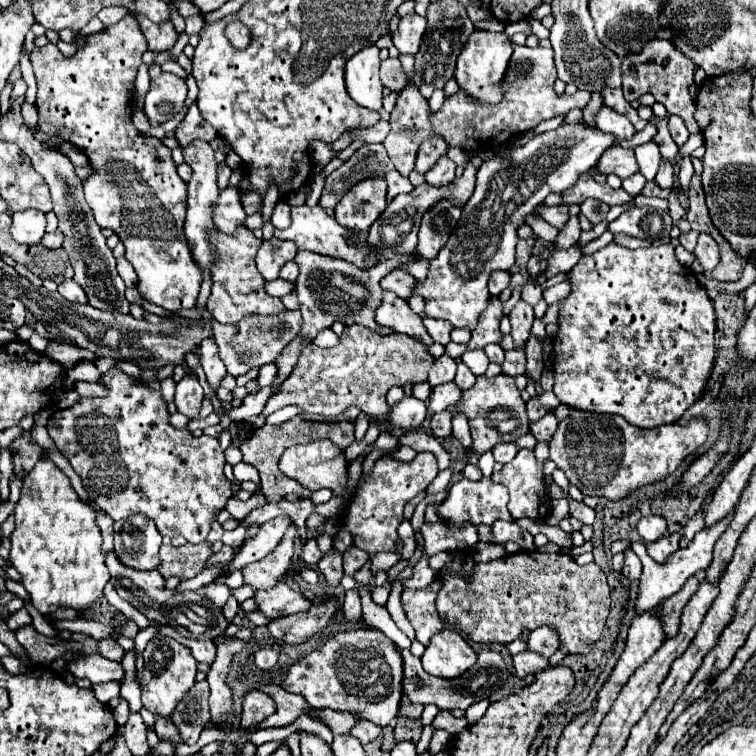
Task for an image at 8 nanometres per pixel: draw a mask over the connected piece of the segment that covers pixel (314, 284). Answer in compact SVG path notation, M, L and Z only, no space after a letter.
M299 250L297 256L295 256L295 262L299 266L299 276L297 276L297 298L299 298L299 304L301 304L301 316L303 316L303 322L301 322L301 330L299 330L299 336L293 338L293 340L283 349L283 352L277 356L275 364L277 364L277 378L273 380L271 388L271 396L277 394L277 388L285 382L285 378L289 378L289 374L293 372L298 358L305 346L323 330L323 328L329 328L333 322L343 322L343 324L351 324L355 322L355 304L351 306L351 314L343 314L343 308L341 308L341 300L359 300L359 324L361 326L367 326L367 328L375 328L375 330L383 330L377 326L373 314L377 310L377 302L381 302L381 294L383 294L383 288L381 288L381 278L387 276L389 272L397 270L399 266L411 262L411 260L421 260L421 254L417 250L413 250L411 254L397 254L395 258L391 260L385 260L383 264L377 264L373 266L371 270L359 270L357 266L353 266L351 262L345 262L345 260L335 260L335 258L327 258L327 256L321 256L321 254L313 254L313 252L303 252Z

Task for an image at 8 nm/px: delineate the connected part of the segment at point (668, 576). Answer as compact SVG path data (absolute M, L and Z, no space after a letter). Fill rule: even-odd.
M731 510L721 522L715 522L713 526L703 528L703 530L691 540L691 544L689 544L687 548L677 550L677 552L671 556L671 560L669 560L667 564L663 564L663 566L657 564L657 562L653 562L653 560L649 558L649 554L647 554L643 542L633 542L631 550L639 556L639 560L641 560L641 564L643 564L643 574L641 574L641 578L639 578L639 600L637 600L637 604L635 604L637 614L657 608L657 604L661 604L665 598L677 594L677 592L683 588L683 584L687 582L689 576L697 574L699 570L705 570L705 566L709 566L709 562L713 560L713 546L715 546L717 538L723 534L723 530L725 530L725 526L729 524L729 518L731 518L731 516L733 516L733 510Z

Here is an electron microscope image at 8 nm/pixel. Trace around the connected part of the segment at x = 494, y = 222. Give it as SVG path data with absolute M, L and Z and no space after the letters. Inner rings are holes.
M569 122L559 126L557 130L537 134L523 146L515 146L509 154L505 156L505 146L501 144L495 150L495 156L485 160L477 172L477 186L469 202L463 206L463 216L459 220L461 224L461 234L455 232L451 234L447 246L439 252L435 260L429 264L429 276L423 284L415 286L415 294L425 296L425 312L431 318L441 318L453 324L453 328L475 328L479 314L487 308L489 304L489 290L487 290L487 280L493 270L509 270L515 262L515 244L519 240L517 228L525 224L525 216L535 210L539 202L543 202L551 192L565 192L577 178L585 172L589 172L601 154L615 144L613 134L605 134L599 128L587 126L585 122Z

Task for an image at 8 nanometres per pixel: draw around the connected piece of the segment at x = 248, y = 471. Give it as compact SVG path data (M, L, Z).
M239 462L239 464L233 466L233 474L235 474L235 478L237 478L239 482L243 482L243 480L251 480L251 482L255 482L255 484L258 485L257 490L260 489L259 472L253 470L253 466L247 466L245 462Z

